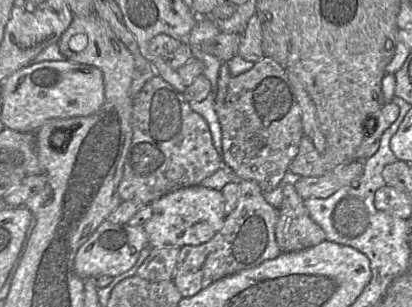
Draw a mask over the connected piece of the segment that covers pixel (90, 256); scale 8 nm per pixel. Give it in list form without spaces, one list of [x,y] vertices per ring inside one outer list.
[[[105,220],[77,251],[75,271],[81,277],[106,275],[114,278],[130,270],[147,246],[148,238],[142,226],[113,224]]]

